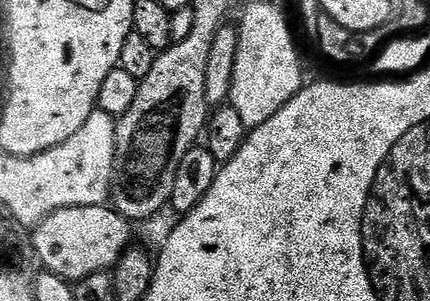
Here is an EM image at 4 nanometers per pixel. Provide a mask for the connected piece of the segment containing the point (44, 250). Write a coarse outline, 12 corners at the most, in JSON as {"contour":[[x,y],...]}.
{"contour":[[115,208],[54,210],[30,232],[43,271],[108,272],[133,243]]}

